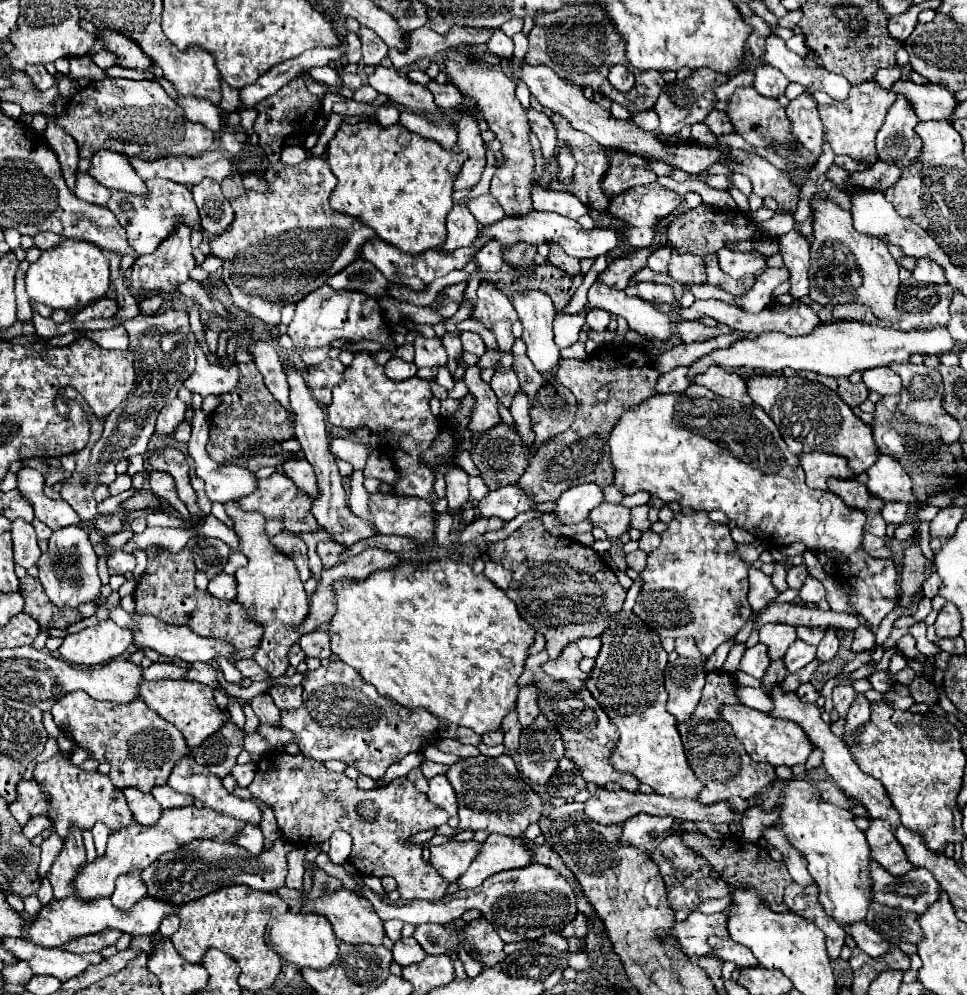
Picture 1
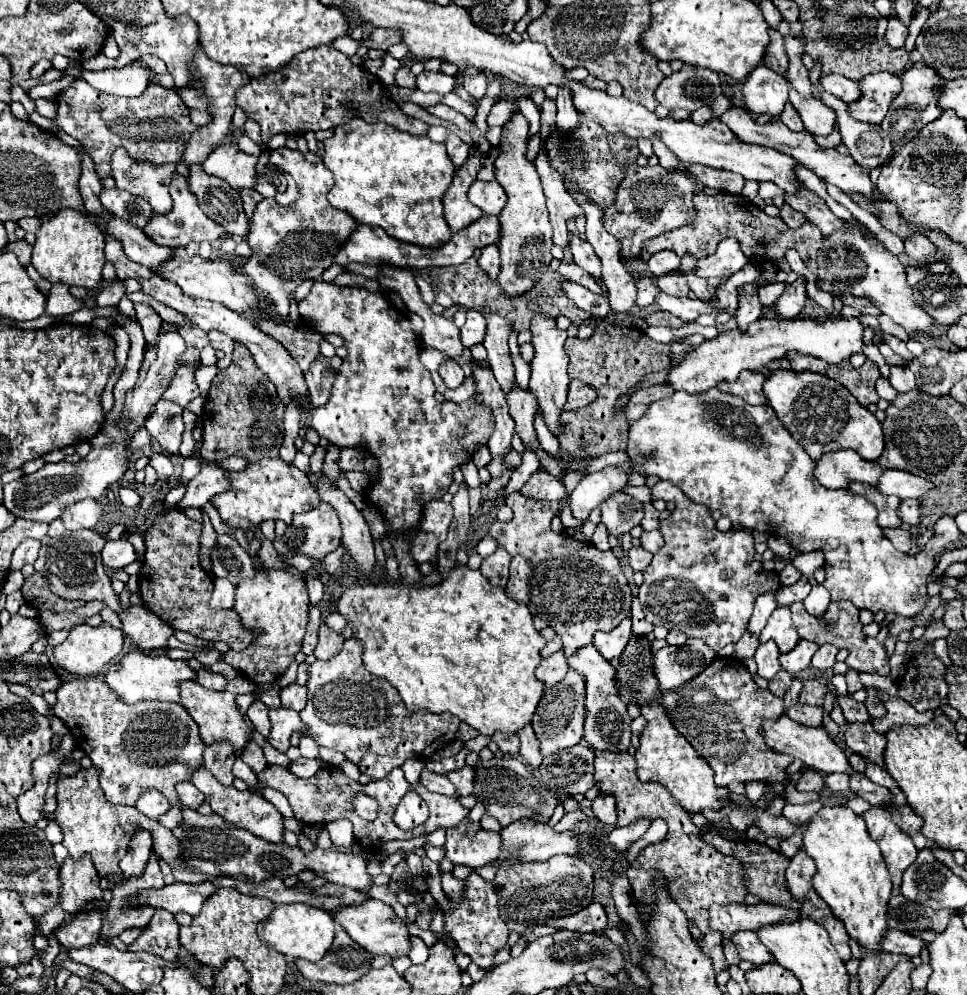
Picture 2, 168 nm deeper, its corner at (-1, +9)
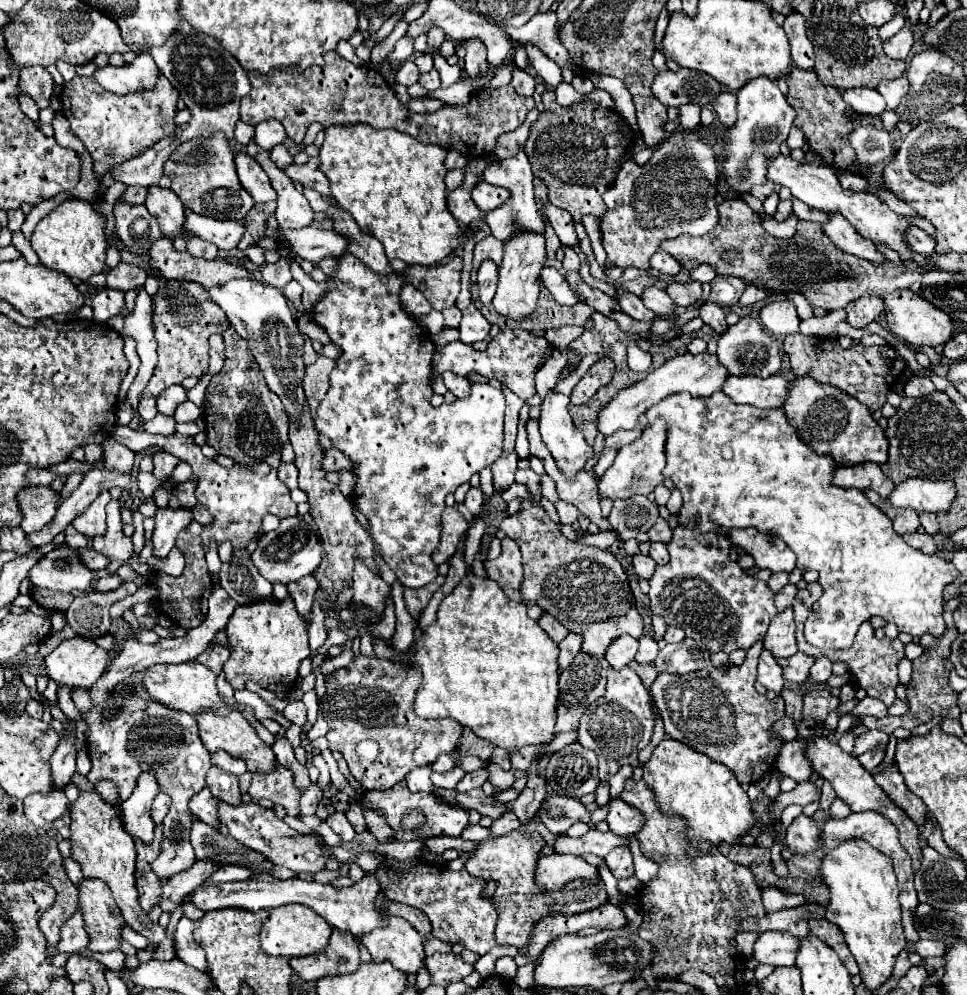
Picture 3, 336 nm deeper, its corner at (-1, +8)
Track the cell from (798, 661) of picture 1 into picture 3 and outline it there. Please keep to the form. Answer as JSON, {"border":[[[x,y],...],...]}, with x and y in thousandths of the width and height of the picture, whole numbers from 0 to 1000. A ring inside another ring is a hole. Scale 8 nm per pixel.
{"border":[[[822,656],[816,662],[808,662],[806,668],[810,670],[810,680],[818,686],[830,686],[837,680],[837,672],[841,668],[841,660],[830,658],[830,656]]]}

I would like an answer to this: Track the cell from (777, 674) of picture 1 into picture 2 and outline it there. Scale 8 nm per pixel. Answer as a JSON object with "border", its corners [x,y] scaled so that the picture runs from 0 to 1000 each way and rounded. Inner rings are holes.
{"border":[[[806,673],[804,679],[795,685],[795,693],[797,693],[801,699],[810,699],[810,697],[814,695],[814,691],[818,689],[818,681],[820,681],[820,679],[816,679],[816,675]]]}

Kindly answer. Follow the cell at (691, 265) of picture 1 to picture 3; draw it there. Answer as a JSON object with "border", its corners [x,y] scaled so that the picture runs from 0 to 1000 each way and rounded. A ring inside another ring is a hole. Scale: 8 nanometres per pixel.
{"border":[[[729,305],[729,307],[725,307],[725,315],[723,315],[723,319],[725,319],[733,329],[737,329],[744,337],[752,333],[750,313],[748,313],[744,307],[739,307],[739,305]]]}

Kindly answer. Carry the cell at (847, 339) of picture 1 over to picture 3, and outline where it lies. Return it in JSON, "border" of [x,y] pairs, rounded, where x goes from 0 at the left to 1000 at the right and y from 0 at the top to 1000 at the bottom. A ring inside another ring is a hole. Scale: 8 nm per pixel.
{"border":[[[725,355],[725,357],[700,357],[696,361],[692,361],[688,367],[684,367],[679,373],[671,373],[671,377],[663,383],[659,383],[657,387],[640,393],[622,413],[617,419],[617,431],[619,435],[624,435],[626,439],[634,437],[640,431],[655,431],[661,423],[661,419],[665,419],[669,415],[669,411],[677,405],[681,405],[684,401],[688,401],[690,397],[696,395],[715,395],[717,399],[735,399],[739,393],[744,393],[748,389],[752,381],[750,371],[746,369],[746,365],[741,363],[739,357],[733,355]]]}

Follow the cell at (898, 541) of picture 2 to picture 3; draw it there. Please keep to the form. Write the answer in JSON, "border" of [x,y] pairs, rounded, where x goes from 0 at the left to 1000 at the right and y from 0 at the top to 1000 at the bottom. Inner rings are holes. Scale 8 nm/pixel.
{"border":[[[942,536],[942,538],[936,538],[934,542],[936,542],[942,550],[952,552],[952,554],[959,556],[959,558],[969,556],[969,548],[967,548],[967,544],[965,544],[965,540],[963,540],[961,536]]]}

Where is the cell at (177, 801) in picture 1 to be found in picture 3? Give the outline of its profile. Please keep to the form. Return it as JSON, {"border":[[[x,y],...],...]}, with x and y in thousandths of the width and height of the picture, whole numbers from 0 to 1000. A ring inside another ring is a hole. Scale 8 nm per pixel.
{"border":[[[212,791],[210,795],[206,795],[204,799],[198,801],[195,805],[195,813],[200,819],[204,819],[210,827],[214,827],[220,833],[226,833],[226,819],[224,819],[224,809],[226,805],[218,799],[216,791]]]}

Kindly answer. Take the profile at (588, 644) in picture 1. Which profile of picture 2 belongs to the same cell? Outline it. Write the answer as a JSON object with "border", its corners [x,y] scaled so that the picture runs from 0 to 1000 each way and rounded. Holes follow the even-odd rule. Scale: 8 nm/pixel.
{"border":[[[646,621],[632,635],[617,635],[613,639],[613,649],[622,655],[622,659],[626,659],[626,663],[632,663],[644,655],[650,639],[653,639],[653,621]]]}

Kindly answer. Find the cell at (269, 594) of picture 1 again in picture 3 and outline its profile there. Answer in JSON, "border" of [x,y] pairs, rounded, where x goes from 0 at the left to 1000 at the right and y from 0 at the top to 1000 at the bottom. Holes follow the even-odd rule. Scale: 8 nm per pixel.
{"border":[[[301,600],[293,602],[293,604],[270,604],[264,608],[251,608],[245,610],[241,620],[235,626],[233,632],[235,644],[237,644],[237,662],[231,668],[233,674],[233,682],[239,686],[241,692],[253,692],[255,684],[264,684],[268,690],[282,694],[282,696],[299,696],[307,684],[307,674],[309,674],[309,666],[322,658],[320,654],[320,646],[317,646],[317,628],[313,626],[313,622],[309,620],[305,606],[301,604]]]}

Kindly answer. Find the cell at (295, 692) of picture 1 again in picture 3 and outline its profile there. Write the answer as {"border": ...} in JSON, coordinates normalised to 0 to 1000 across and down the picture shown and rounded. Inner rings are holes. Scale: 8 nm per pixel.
{"border":[[[301,705],[301,707],[297,707],[293,719],[297,721],[297,725],[301,725],[301,727],[305,727],[309,731],[313,731],[317,727],[317,711],[313,709],[313,705]]]}

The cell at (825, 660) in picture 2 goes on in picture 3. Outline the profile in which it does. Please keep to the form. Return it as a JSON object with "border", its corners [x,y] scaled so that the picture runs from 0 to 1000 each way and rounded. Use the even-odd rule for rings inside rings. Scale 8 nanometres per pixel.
{"border":[[[847,660],[839,670],[839,682],[845,686],[855,686],[859,680],[859,664],[855,660]]]}

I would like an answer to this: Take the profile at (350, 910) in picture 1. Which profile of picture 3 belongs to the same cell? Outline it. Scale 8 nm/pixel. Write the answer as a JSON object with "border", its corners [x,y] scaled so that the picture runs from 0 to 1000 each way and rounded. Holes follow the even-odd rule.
{"border":[[[400,922],[402,930],[377,938],[375,950],[384,958],[386,966],[394,968],[402,964],[411,974],[419,978],[431,978],[440,972],[437,944],[429,932],[415,922]]]}

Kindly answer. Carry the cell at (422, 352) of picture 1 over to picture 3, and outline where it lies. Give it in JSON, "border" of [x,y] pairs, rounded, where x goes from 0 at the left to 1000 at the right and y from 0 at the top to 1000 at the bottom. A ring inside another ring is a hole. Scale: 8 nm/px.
{"border":[[[458,375],[458,383],[460,383],[460,387],[462,387],[462,391],[471,397],[471,399],[475,399],[475,401],[479,401],[479,399],[485,399],[485,391],[487,391],[487,385],[481,381],[481,379],[477,379],[477,377],[471,377],[471,375]]]}

